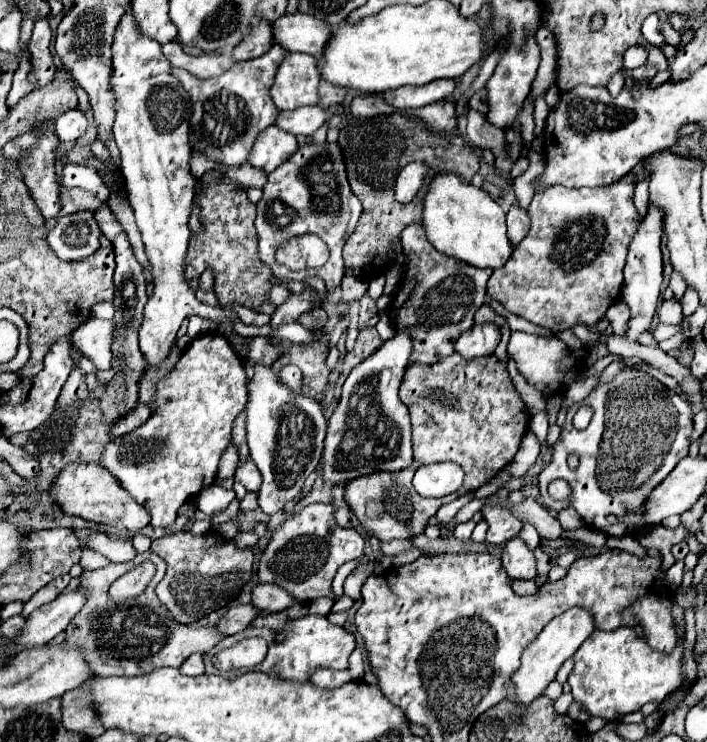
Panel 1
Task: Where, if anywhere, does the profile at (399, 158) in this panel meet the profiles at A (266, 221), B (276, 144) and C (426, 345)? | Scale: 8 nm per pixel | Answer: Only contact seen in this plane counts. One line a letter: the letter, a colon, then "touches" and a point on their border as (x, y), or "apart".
A: touches (356, 197)
B: apart
C: touches (409, 225)

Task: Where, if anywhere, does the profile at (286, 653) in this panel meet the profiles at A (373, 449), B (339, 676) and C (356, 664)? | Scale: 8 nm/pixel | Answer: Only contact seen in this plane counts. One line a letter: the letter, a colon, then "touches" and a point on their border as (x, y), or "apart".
A: apart
B: touches (326, 667)
C: touches (349, 655)

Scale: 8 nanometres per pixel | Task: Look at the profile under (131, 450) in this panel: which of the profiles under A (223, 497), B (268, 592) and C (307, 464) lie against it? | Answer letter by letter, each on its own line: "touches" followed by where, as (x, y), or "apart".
A: touches (203, 489)
B: apart
C: touches (247, 395)

